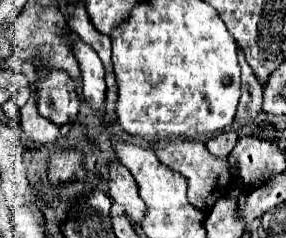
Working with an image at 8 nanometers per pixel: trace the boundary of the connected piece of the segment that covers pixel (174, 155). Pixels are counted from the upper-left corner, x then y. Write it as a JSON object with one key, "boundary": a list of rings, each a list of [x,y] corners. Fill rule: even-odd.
{"boundary":[[[177,140],[177,142],[171,142],[163,148],[157,148],[155,154],[161,164],[165,164],[167,168],[185,176],[185,180],[189,184],[187,186],[187,200],[191,206],[199,208],[201,212],[209,212],[211,204],[215,204],[215,200],[229,194],[229,188],[231,188],[229,162],[227,162],[227,158],[211,156],[211,152],[207,150],[203,140]]]}

